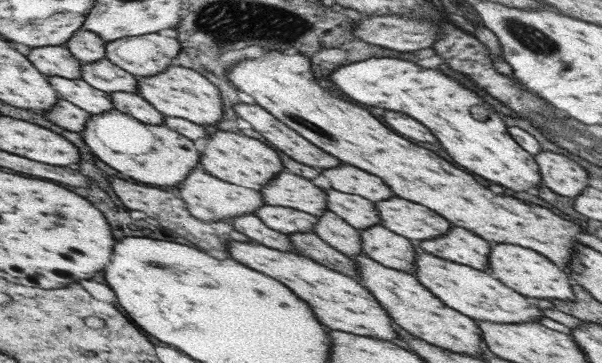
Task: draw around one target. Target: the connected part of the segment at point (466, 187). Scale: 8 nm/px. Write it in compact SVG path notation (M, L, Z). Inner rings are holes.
M267 51L259 58L245 58L228 71L228 82L238 88L245 99L260 105L339 161L381 177L395 195L433 209L453 225L469 229L485 241L535 249L561 269L567 269L577 245L575 223L561 219L549 209L491 193L487 187L481 187L473 175L449 165L429 149L417 147L385 129L385 125L369 115L369 111L335 97L333 91L321 87L313 77L307 56L280 51Z

